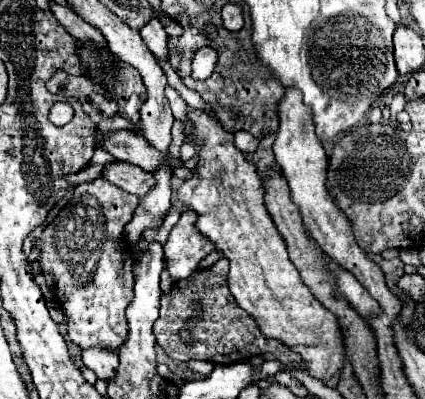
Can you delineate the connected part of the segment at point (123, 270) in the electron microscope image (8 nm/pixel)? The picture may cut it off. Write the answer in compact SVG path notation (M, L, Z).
M93 180L79 184L73 192L73 198L69 204L59 212L59 216L45 226L43 234L33 242L41 250L41 270L53 272L55 276L55 298L61 304L63 312L69 314L69 326L67 336L71 342L75 342L79 348L105 348L105 350L117 350L127 340L127 318L125 308L133 300L133 256L127 248L123 230L125 224L131 222L131 216L135 214L135 208L139 204L139 198L133 194L127 194L125 190L117 188L115 184L103 180Z

